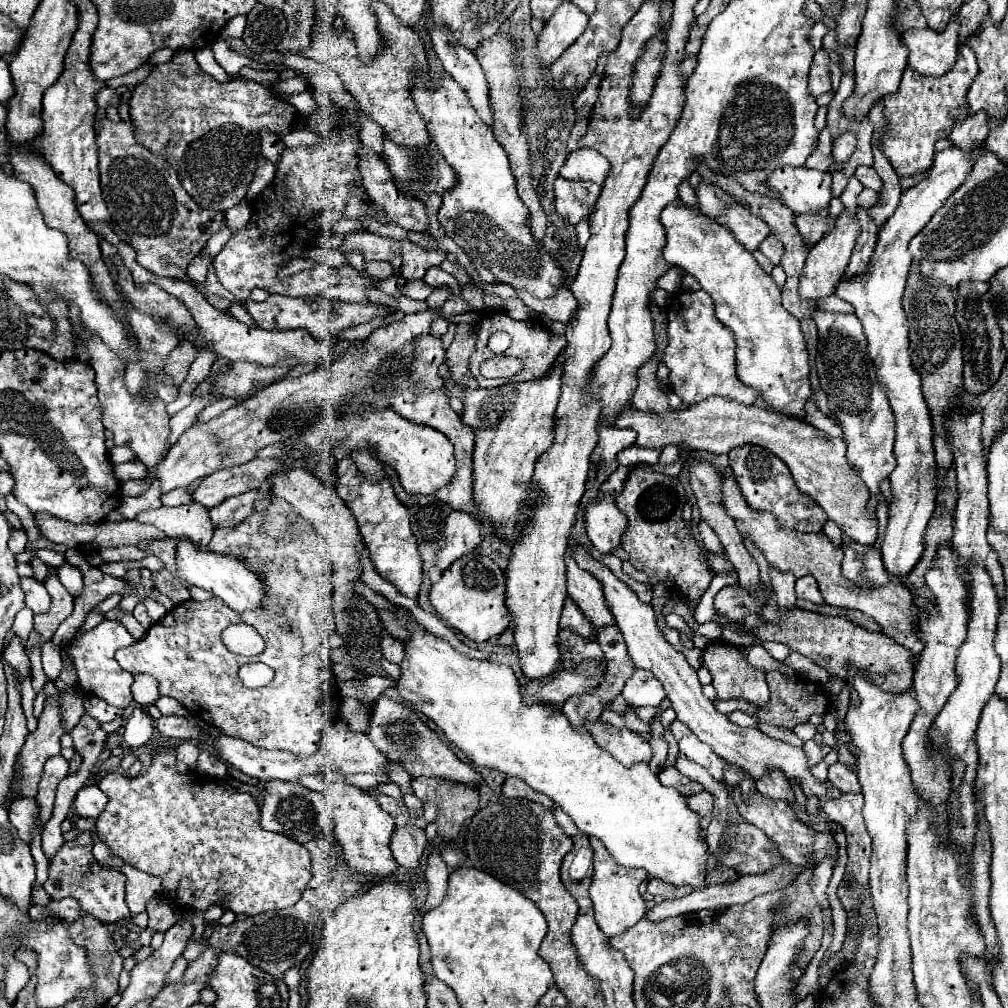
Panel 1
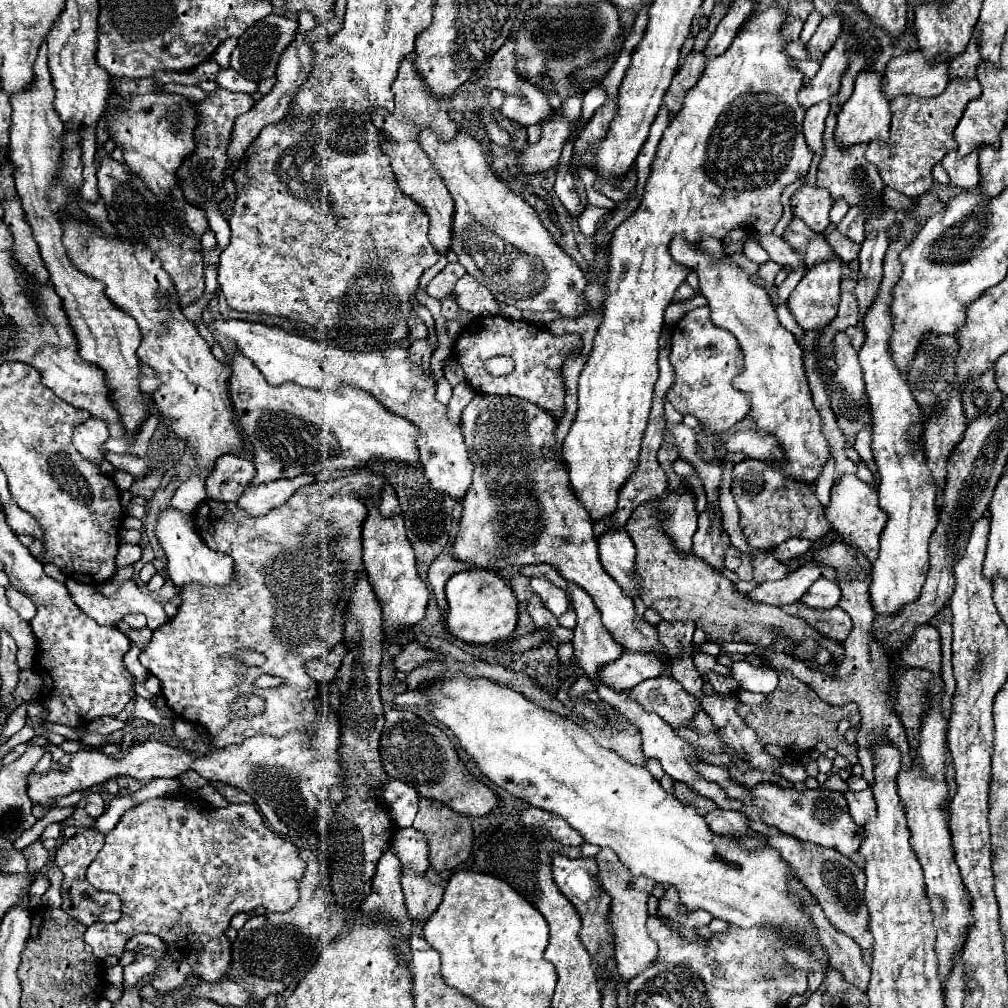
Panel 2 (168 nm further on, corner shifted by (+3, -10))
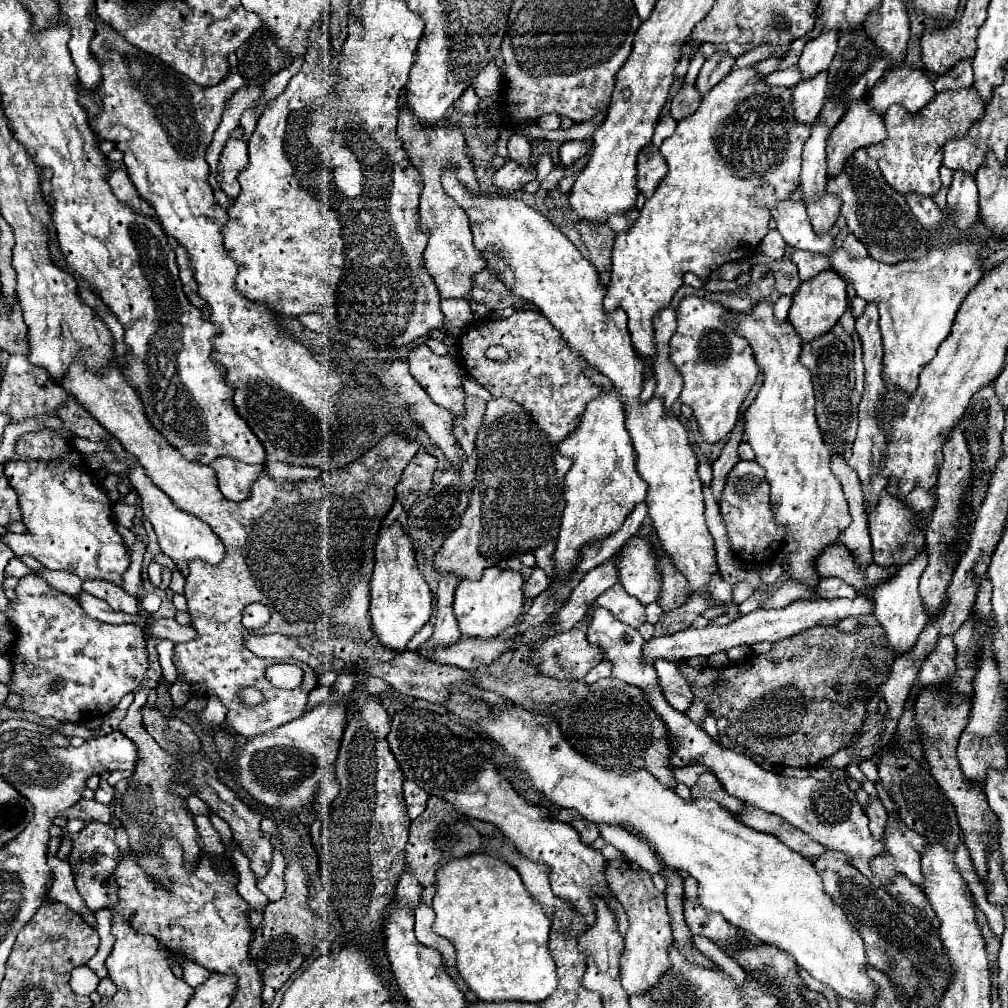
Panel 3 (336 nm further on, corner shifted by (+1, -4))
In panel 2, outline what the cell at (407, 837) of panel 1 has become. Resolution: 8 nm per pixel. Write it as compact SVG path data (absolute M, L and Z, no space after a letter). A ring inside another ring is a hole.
M403 870L401 886L403 886L403 894L405 894L405 908L407 908L409 916L413 920L417 920L413 924L413 932L417 936L423 936L421 920L427 920L437 910L437 906L441 904L443 888L429 884L423 876L417 876L413 870Z

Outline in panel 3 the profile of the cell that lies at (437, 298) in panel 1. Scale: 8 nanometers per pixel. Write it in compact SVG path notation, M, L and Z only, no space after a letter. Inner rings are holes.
M421 344L409 352L409 370L439 406L447 408L455 416L463 412L463 370L453 356L437 356L425 344Z

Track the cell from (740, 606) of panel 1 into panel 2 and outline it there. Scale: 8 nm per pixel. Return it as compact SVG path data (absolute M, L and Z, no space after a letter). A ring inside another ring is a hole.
M811 560L811 562L803 564L799 570L791 572L783 580L759 584L749 596L751 596L751 600L765 602L765 604L771 604L771 606L793 604L819 578L827 578L827 580L835 582L837 574L833 572L833 568L825 568L825 564L813 564L813 560Z

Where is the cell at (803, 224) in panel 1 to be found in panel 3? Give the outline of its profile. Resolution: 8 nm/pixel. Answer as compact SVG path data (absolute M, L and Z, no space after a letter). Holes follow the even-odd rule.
M849 234L849 236L845 238L843 248L845 248L851 256L855 256L855 258L863 258L863 256L867 256L867 248L865 248L865 244L859 242L859 240L855 238L855 234Z

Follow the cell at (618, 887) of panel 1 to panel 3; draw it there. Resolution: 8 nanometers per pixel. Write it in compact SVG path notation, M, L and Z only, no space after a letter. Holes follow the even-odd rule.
M617 858L607 864L617 870L617 884L609 884L615 898L627 912L629 930L625 934L625 948L621 954L621 982L627 994L647 992L659 976L669 970L667 946L673 942L669 914L665 908L665 894L659 892L651 880L651 874L627 858Z

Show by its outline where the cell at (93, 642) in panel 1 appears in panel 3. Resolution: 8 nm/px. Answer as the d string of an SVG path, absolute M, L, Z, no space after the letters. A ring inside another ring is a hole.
M27 574L19 580L17 584L17 600L11 602L11 610L7 610L7 618L11 618L11 622L17 626L19 630L19 636L15 640L15 652L11 652L11 662L13 662L13 670L15 670L15 676L13 676L13 692L21 694L23 696L23 706L21 710L31 710L43 718L49 718L45 714L55 714L53 718L57 718L59 722L89 722L89 720L95 720L95 718L101 718L105 716L107 712L111 712L119 700L129 694L129 692L135 692L139 688L139 684L143 682L145 678L145 672L147 672L147 650L145 650L145 640L143 640L143 632L139 626L135 624L121 624L121 626L113 626L113 624L105 624L105 622L99 622L95 618L89 618L85 614L85 610L81 608L79 600L73 598L73 596L67 596L59 590L55 590L53 586L47 584L47 580L43 580L41 576L35 576L35 574Z

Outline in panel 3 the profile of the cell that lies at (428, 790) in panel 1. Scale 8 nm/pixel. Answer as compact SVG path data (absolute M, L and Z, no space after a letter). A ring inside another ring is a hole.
M429 796L425 812L411 822L405 864L411 866L411 870L415 870L415 876L419 878L419 882L423 882L423 886L429 886L429 884L433 884L435 872L441 866L445 866L447 862L451 862L455 858L473 854L479 846L481 846L481 836L471 826L471 822L465 816L461 816L459 812L455 812L455 808L449 802L445 802L443 798Z

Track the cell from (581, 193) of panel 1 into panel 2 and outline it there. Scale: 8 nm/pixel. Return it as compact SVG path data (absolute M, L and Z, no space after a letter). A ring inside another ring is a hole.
M561 154L561 162L557 166L555 192L557 192L559 200L565 204L565 208L569 210L569 214L571 216L579 216L581 214L581 204L579 204L579 196L575 192L573 176L569 172L569 168L571 168L571 156L573 154Z

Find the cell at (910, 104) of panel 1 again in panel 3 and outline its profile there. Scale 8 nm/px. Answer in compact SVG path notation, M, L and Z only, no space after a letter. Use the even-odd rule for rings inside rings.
M973 86L939 92L925 108L921 108L915 114L907 112L899 104L893 104L883 114L889 138L885 142L869 146L867 154L879 162L883 178L897 192L901 194L917 192L923 196L935 196L941 188L939 166L945 142L963 136L973 122L981 120L983 114L985 104Z

